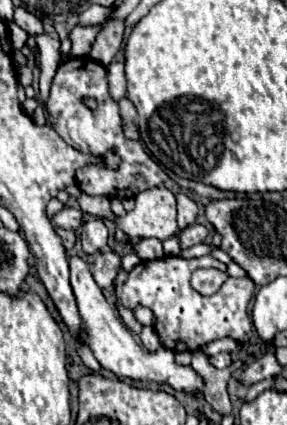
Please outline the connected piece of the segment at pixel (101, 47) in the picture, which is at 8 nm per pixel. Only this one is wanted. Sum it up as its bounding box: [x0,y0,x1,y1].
[90,17,126,67]

